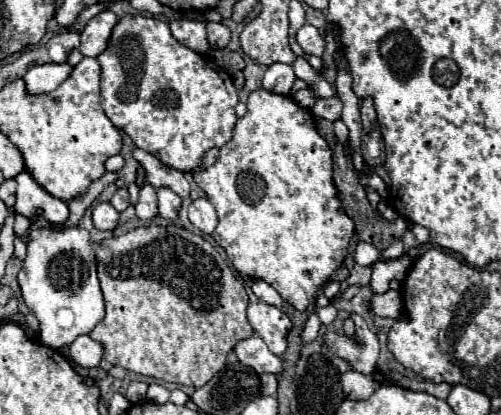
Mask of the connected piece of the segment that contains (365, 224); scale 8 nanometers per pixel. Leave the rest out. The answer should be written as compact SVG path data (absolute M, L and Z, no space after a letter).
M318 119L318 133L328 141L328 145L330 145L332 153L334 153L334 183L336 183L336 187L338 187L338 191L340 191L340 201L342 201L344 213L348 213L348 215L354 219L355 230L356 233L358 233L359 240L373 244L380 250L386 249L386 247L389 247L394 242L394 239L400 239L400 237L404 235L408 227L410 228L411 222L402 216L399 216L392 222L386 221L382 215L378 215L378 213L372 209L370 203L366 203L366 197L364 197L366 191L362 189L362 185L360 185L360 181L358 181L354 169L350 167L350 161L348 161L348 157L346 157L346 153L344 153L344 145L342 145L342 143L336 139L336 135L334 135L332 121Z

